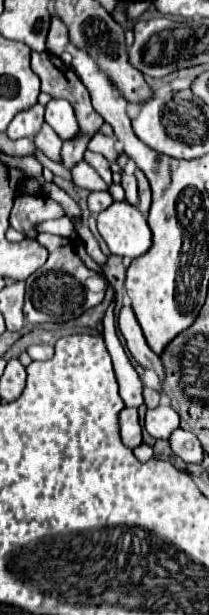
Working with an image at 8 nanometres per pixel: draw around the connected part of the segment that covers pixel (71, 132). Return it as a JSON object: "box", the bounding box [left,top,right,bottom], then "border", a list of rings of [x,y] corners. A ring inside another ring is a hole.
{"box":[46,99,78,141],"border":[[[50,99],[50,103],[46,105],[46,123],[64,141],[76,137],[76,133],[78,133],[78,123],[76,123],[76,117],[74,117],[74,109],[66,99]]]}

